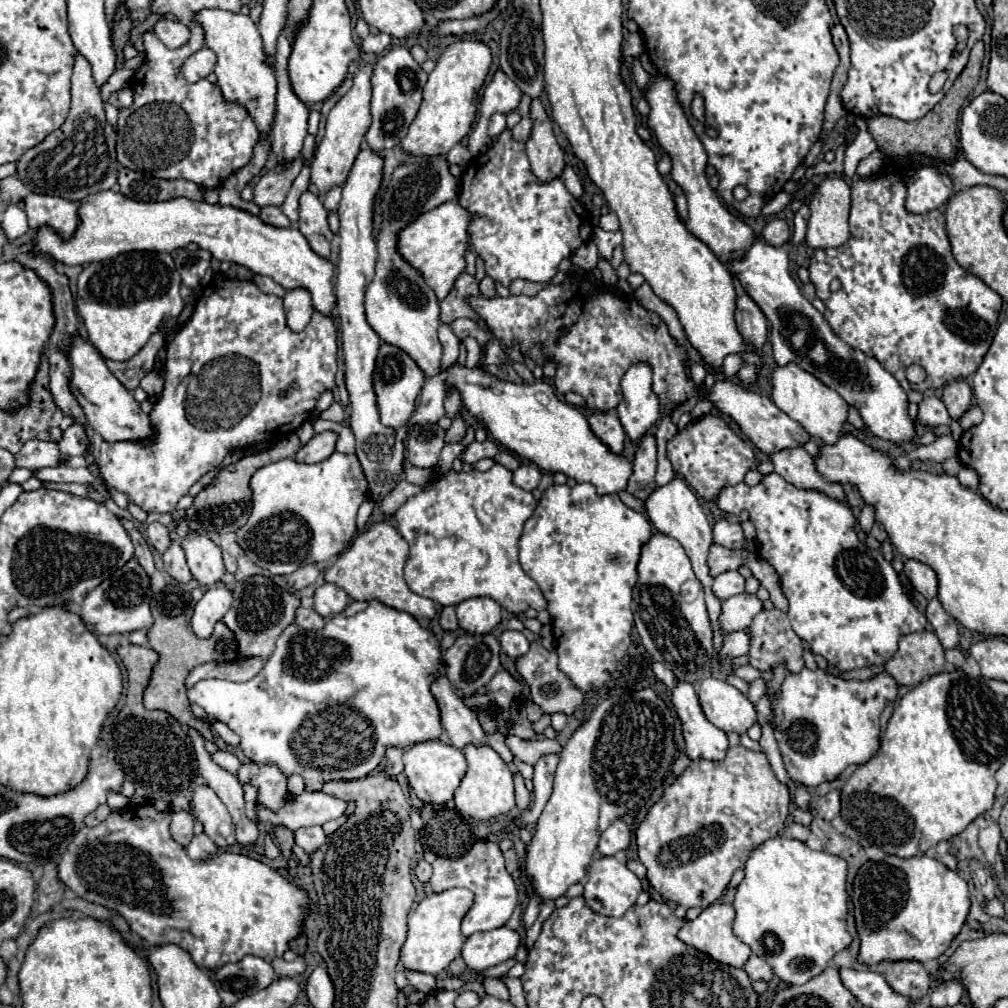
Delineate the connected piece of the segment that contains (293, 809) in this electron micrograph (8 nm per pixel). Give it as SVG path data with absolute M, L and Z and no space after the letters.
M302 792L300 796L290 798L278 810L270 810L260 802L256 802L254 808L262 822L296 830L302 826L314 826L324 824L328 820L336 820L344 814L346 802L332 798L324 792Z

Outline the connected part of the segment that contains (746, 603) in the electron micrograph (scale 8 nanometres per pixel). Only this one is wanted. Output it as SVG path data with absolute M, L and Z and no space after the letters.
M736 594L722 602L722 612L718 618L720 630L726 634L746 630L760 610L762 602L756 598L756 594Z

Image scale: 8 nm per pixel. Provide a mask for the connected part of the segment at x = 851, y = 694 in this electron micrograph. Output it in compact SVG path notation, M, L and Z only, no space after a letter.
M802 668L798 674L790 672L782 686L778 700L772 700L772 728L790 778L802 786L818 786L844 772L850 764L868 762L880 748L880 714L898 696L896 680L884 670L870 680L844 680L820 668Z

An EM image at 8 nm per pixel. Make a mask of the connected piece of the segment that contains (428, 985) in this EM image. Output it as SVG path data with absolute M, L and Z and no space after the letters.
M408 970L406 976L408 976L410 984L412 984L416 990L424 992L424 994L432 994L432 992L436 992L436 988L438 988L438 986L436 986L436 978L434 978L432 974L420 974L420 972Z

